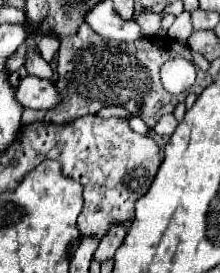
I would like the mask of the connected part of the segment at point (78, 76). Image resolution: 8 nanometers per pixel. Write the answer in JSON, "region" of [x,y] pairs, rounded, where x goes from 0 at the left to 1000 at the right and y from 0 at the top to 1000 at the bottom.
{"region":[[[386,84],[341,128],[286,136],[268,172],[268,289],[250,304],[259,333],[286,341],[286,377],[250,407],[105,407],[105,458],[150,443],[214,451],[323,451],[377,421],[441,414],[486,385],[550,385],[586,414],[641,429],[677,465],[695,465],[732,421],[786,414],[786,399],[841,363],[841,348],[777,348],[741,326],[723,289],[723,253],[759,216],[786,209],[868,216],[868,179],[768,136],[732,143],[632,143],[595,158],[495,150],[414,114]]]}

